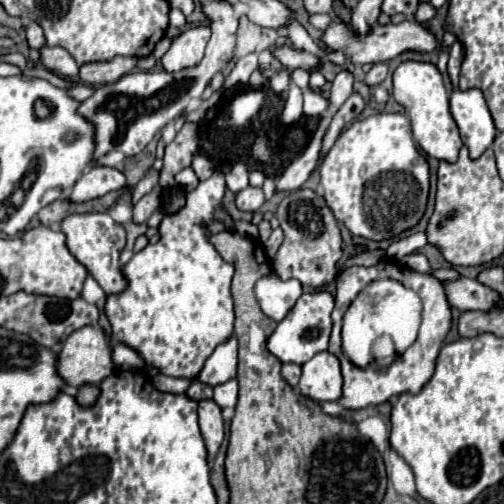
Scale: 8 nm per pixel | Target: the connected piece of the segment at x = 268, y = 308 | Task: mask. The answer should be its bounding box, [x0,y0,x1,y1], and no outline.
[255,273,301,321]

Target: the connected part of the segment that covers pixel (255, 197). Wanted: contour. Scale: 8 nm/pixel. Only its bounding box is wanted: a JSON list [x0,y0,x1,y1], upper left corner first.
[237,187,265,211]

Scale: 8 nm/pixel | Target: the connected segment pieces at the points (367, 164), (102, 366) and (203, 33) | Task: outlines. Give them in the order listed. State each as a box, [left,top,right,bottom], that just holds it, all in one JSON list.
[[321,113,429,241],[59,325,113,385],[161,27,211,71]]

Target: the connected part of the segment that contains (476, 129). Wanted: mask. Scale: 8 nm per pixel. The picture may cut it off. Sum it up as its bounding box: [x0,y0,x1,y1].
[449,87,497,157]

